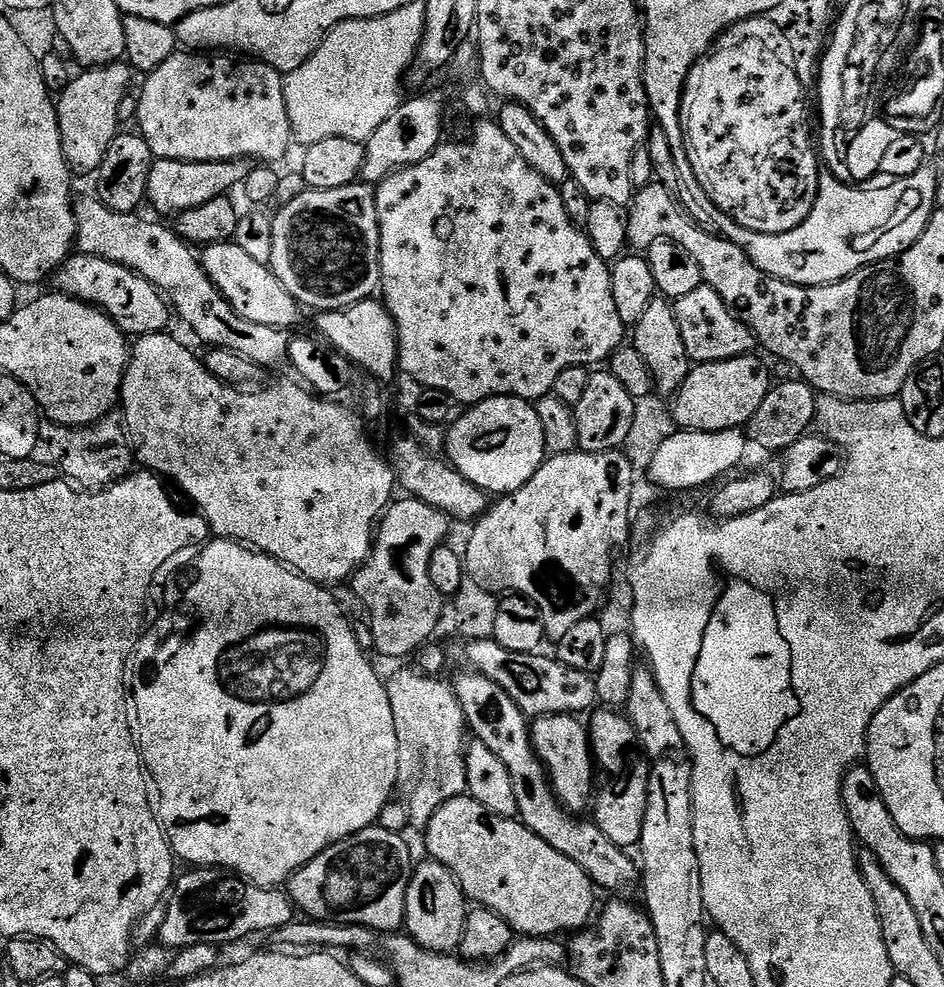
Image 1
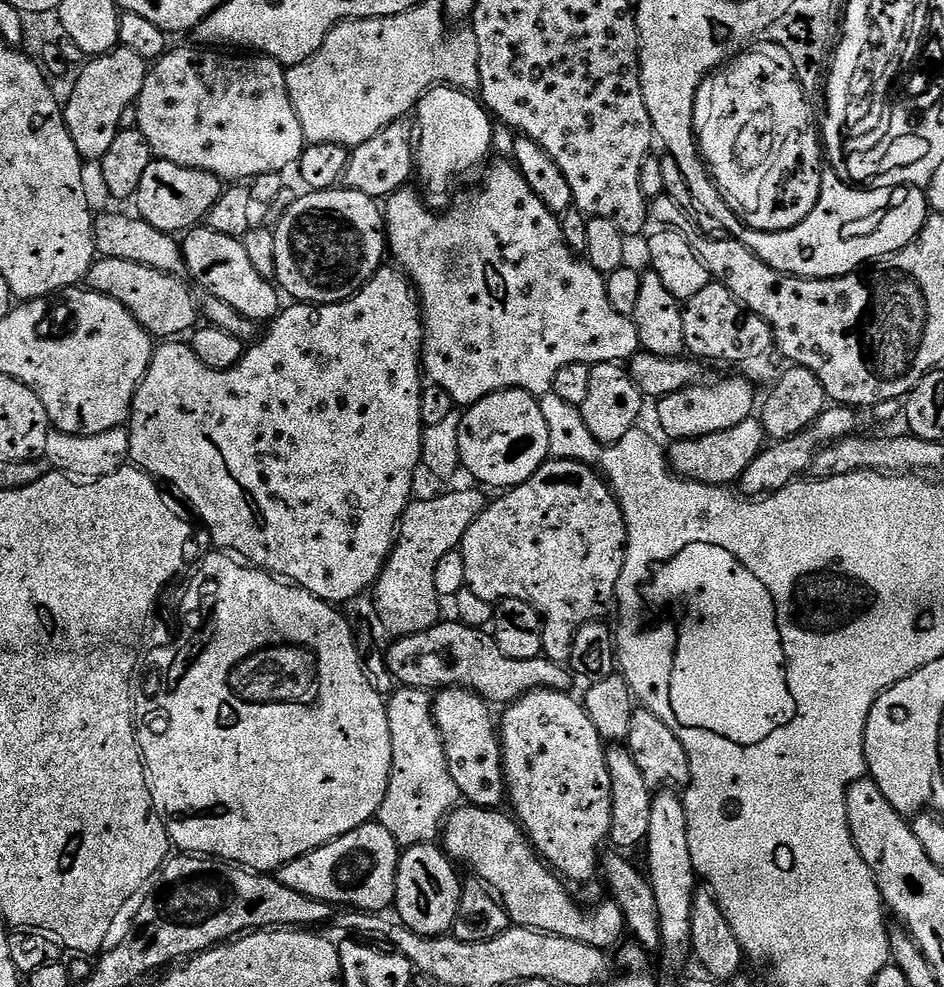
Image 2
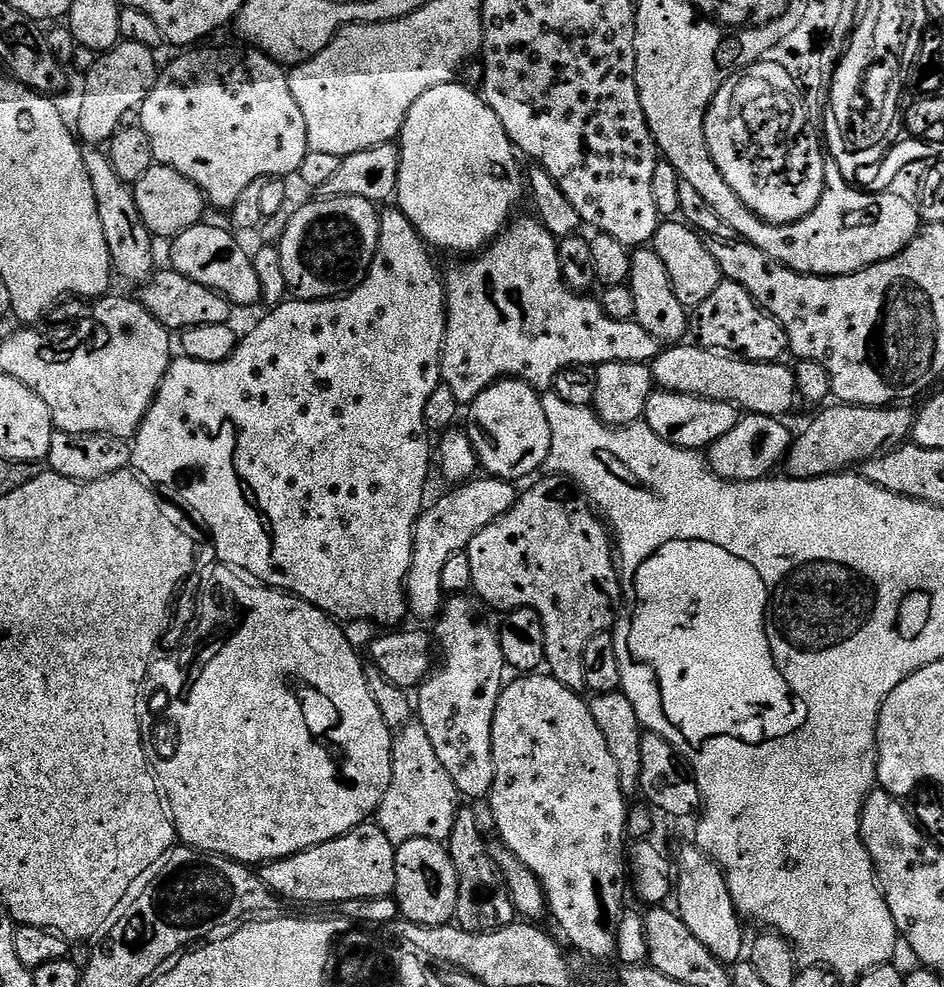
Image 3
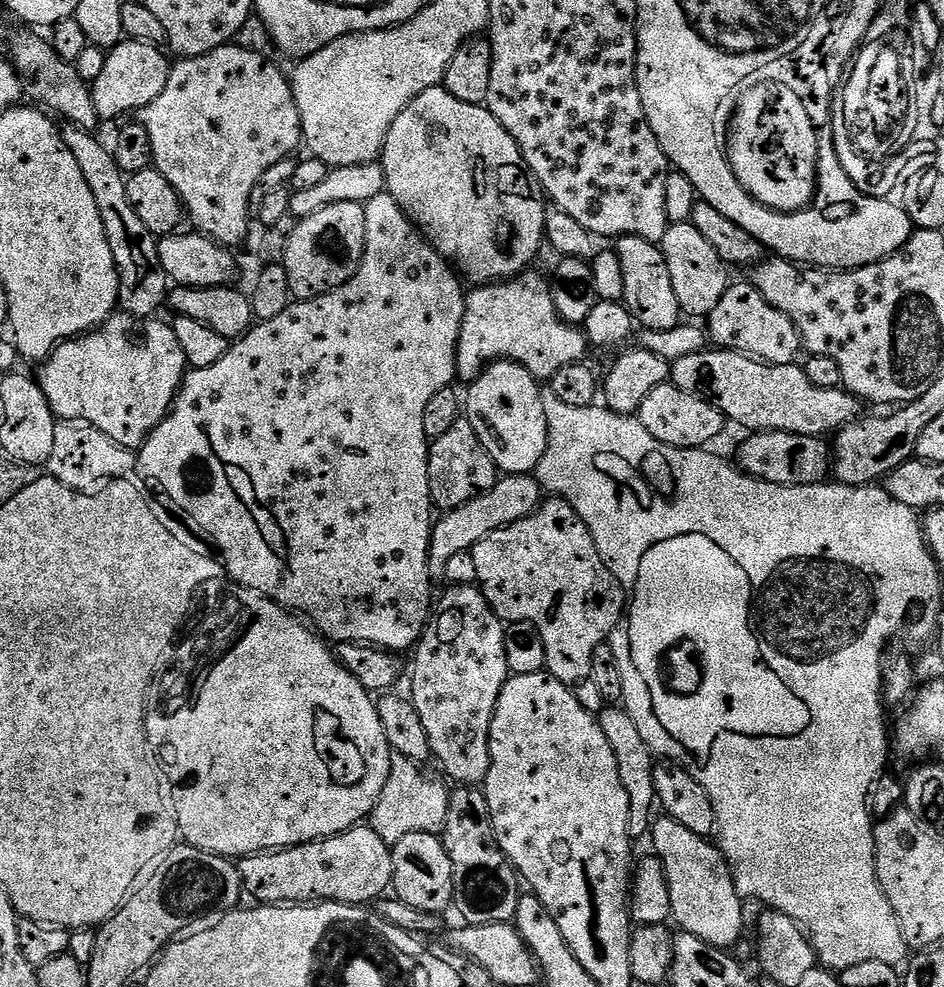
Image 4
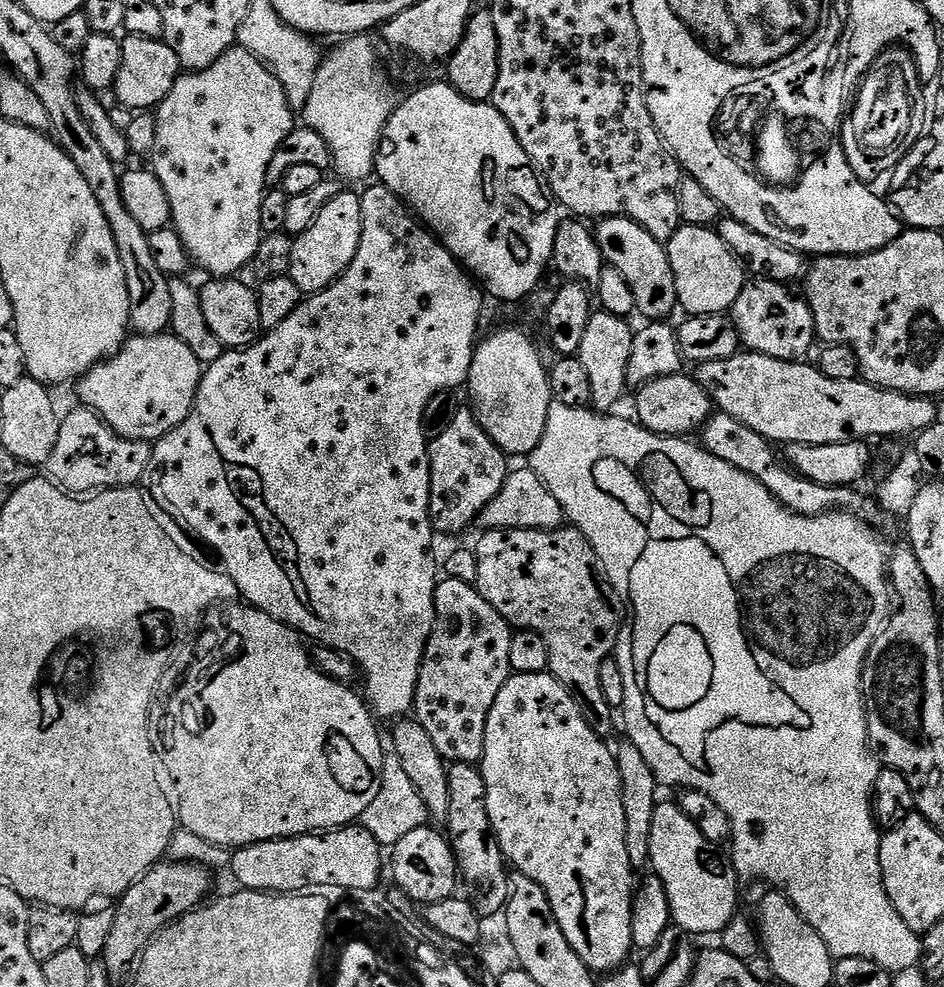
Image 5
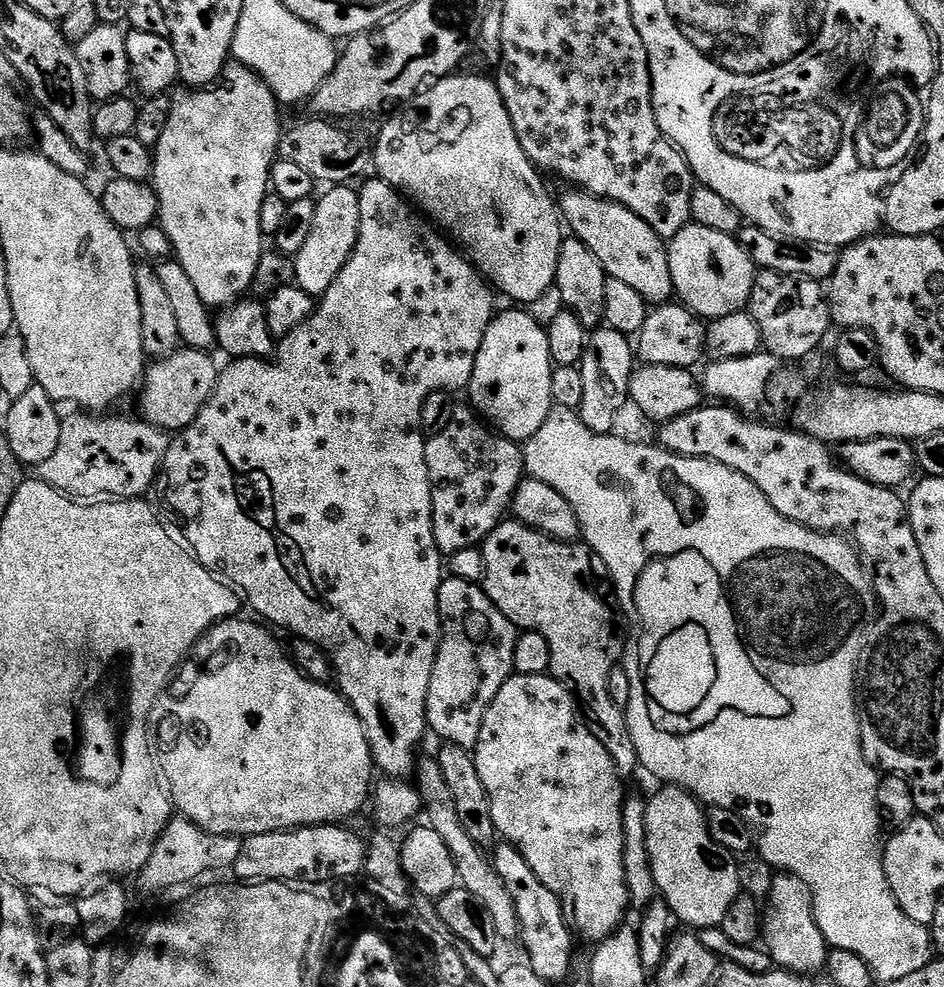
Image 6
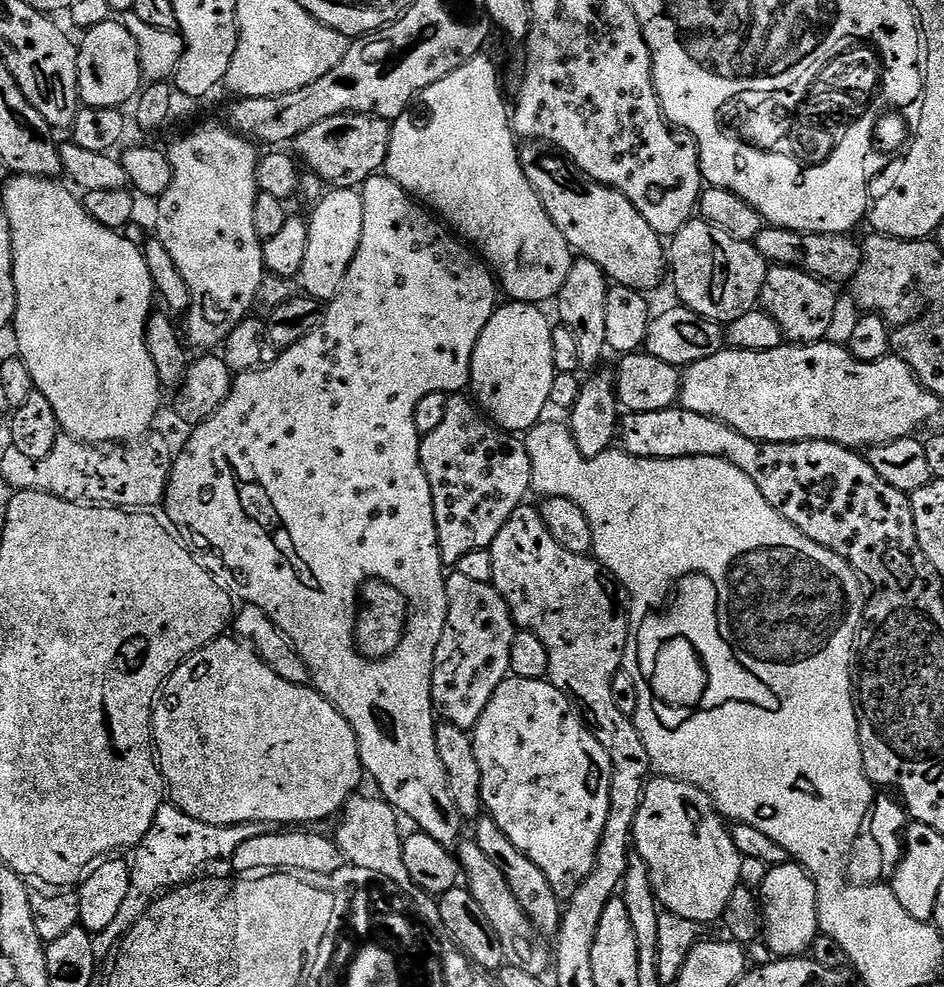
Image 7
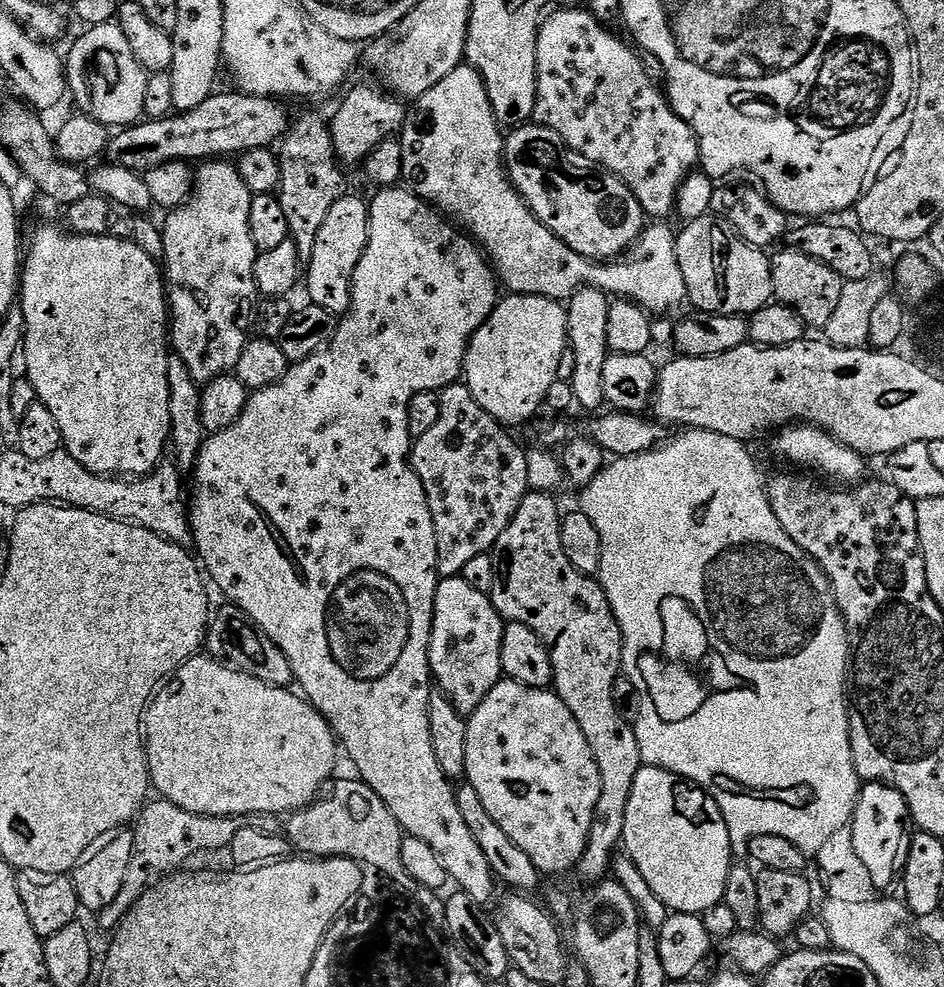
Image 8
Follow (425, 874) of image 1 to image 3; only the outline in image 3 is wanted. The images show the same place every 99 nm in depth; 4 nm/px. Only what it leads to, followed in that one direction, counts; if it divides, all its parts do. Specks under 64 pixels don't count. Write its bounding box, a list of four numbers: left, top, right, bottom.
[396,840,458,926]

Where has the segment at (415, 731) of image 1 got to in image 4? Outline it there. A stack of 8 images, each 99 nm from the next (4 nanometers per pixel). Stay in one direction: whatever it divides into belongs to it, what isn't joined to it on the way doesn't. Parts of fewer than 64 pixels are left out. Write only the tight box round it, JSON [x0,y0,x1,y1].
[370,754,450,846]

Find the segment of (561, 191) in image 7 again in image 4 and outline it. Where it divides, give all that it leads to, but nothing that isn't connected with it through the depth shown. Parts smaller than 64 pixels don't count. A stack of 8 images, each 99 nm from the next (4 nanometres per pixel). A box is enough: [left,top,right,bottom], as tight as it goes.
[615,236,682,332]

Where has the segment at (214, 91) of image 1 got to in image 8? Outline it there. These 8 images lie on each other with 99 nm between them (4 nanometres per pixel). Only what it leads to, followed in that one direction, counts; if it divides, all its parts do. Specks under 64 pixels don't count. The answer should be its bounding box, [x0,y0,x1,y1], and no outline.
[162,158,258,382]

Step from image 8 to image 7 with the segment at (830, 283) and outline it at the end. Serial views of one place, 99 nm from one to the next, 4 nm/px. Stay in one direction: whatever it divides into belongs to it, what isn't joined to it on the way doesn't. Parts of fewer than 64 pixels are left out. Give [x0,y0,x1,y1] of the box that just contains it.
[759,267,837,344]

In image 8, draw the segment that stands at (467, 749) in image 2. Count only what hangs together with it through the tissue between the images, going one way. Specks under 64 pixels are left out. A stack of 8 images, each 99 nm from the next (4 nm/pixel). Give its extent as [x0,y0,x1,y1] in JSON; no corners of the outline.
[428,575,506,714]

